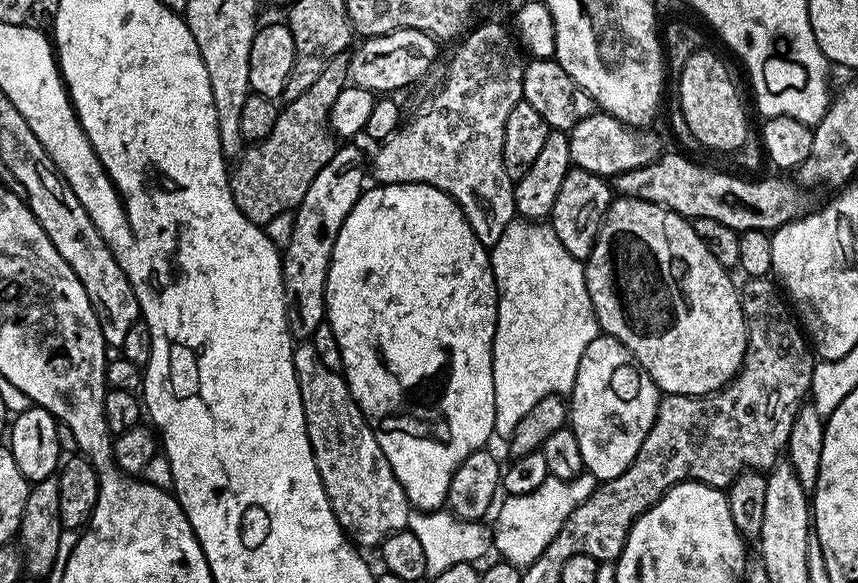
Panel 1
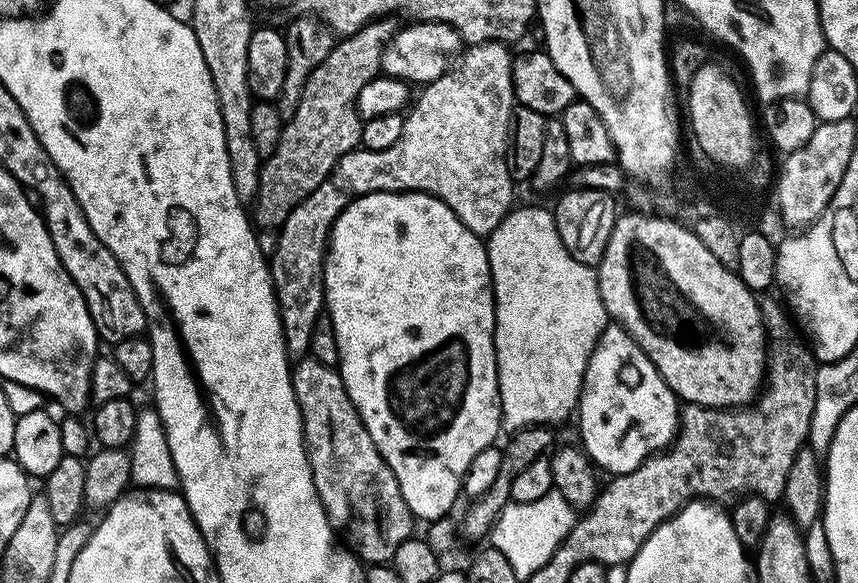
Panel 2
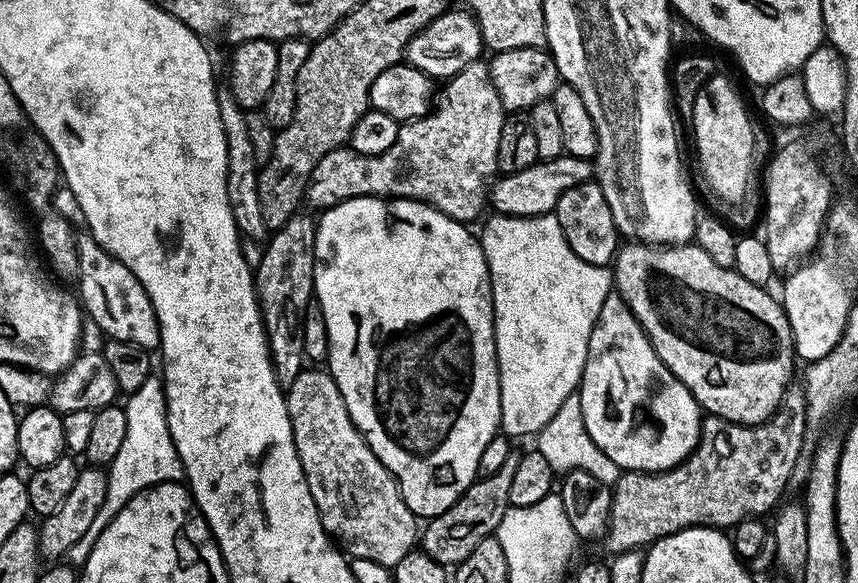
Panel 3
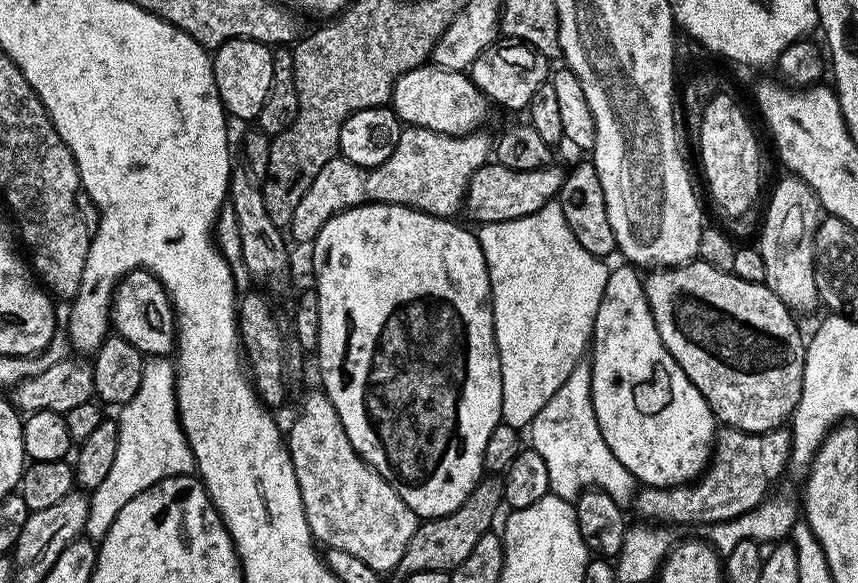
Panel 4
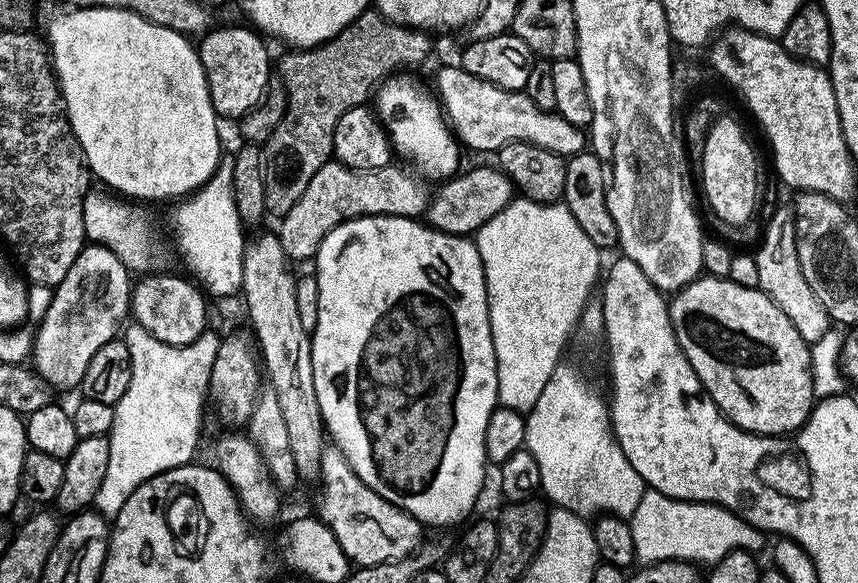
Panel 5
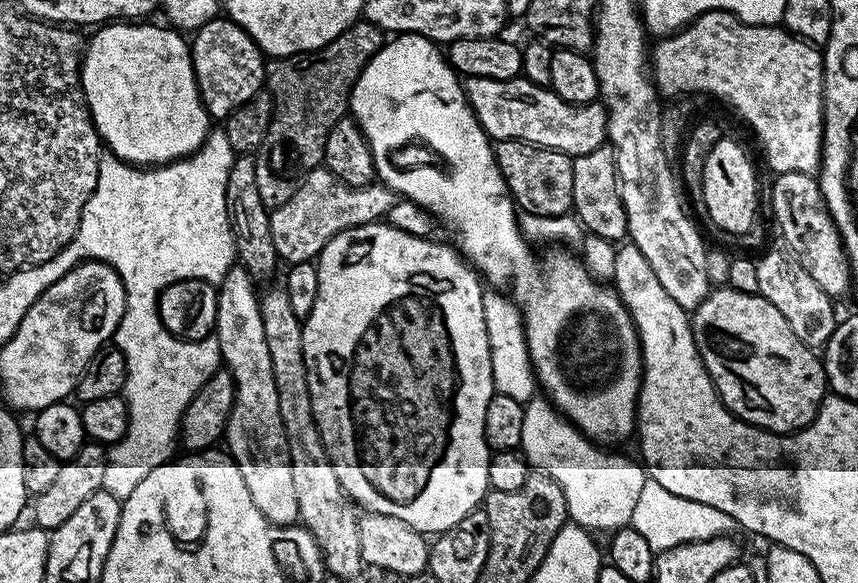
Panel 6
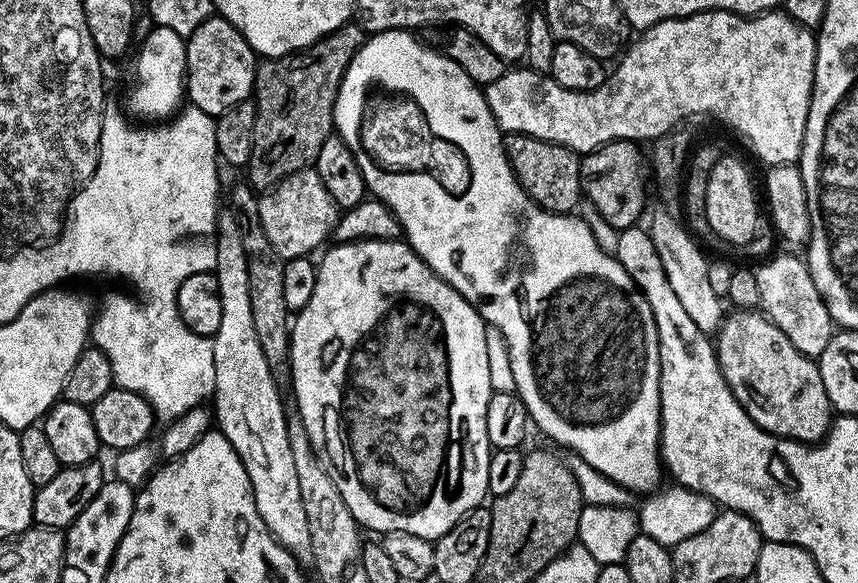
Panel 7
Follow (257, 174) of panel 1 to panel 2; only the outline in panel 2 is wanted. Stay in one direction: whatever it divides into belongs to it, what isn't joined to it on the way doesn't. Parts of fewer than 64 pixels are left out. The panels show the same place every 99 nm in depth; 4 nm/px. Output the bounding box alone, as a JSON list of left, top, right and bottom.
[254,19,398,230]

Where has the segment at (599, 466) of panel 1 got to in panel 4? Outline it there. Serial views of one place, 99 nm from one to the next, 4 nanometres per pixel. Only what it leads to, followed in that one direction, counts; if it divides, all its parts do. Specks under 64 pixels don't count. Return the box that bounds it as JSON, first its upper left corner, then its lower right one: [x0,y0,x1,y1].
[590,267,718,488]

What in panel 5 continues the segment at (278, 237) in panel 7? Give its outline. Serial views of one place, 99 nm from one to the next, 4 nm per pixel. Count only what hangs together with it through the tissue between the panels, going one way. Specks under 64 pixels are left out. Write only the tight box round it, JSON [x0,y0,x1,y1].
[278,162,430,261]

